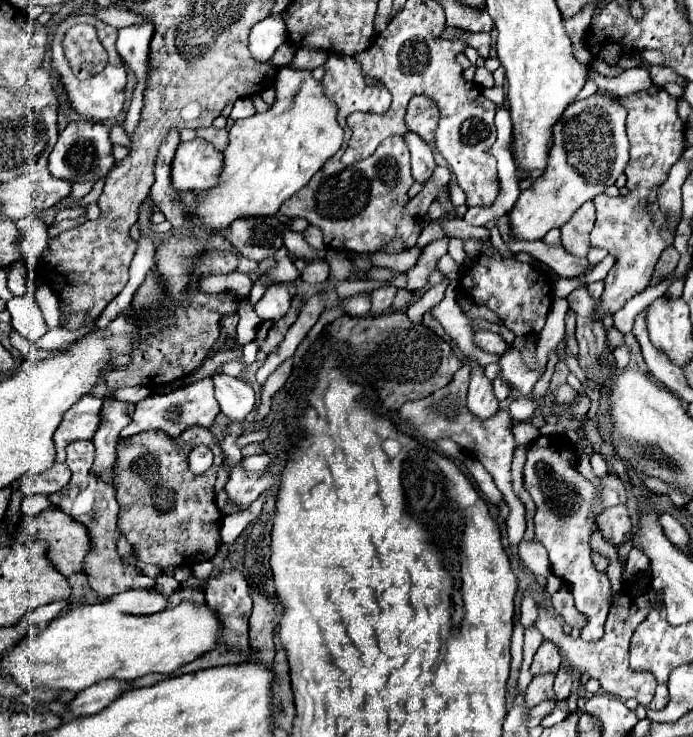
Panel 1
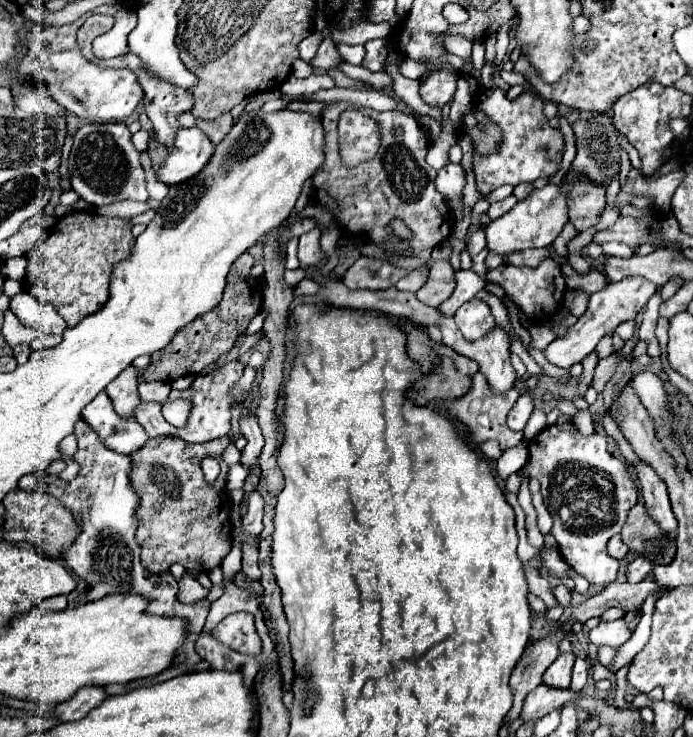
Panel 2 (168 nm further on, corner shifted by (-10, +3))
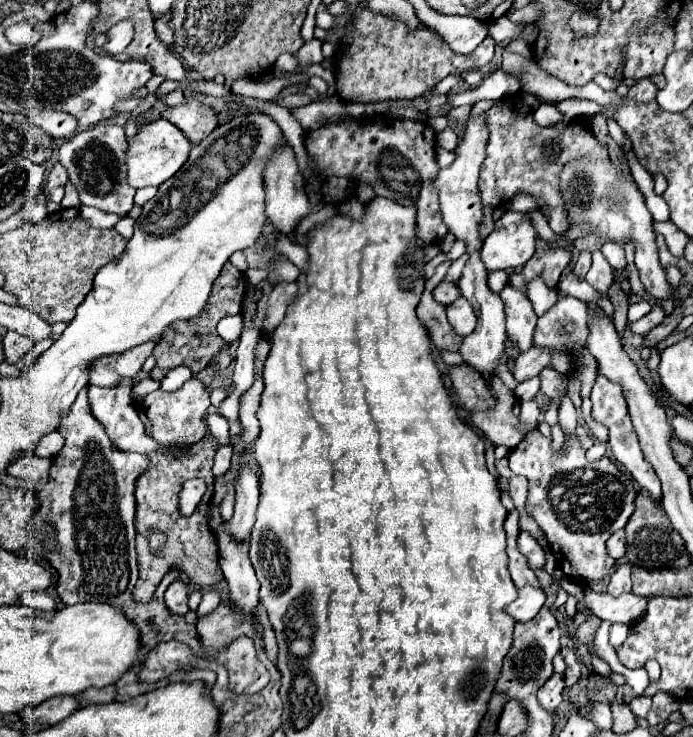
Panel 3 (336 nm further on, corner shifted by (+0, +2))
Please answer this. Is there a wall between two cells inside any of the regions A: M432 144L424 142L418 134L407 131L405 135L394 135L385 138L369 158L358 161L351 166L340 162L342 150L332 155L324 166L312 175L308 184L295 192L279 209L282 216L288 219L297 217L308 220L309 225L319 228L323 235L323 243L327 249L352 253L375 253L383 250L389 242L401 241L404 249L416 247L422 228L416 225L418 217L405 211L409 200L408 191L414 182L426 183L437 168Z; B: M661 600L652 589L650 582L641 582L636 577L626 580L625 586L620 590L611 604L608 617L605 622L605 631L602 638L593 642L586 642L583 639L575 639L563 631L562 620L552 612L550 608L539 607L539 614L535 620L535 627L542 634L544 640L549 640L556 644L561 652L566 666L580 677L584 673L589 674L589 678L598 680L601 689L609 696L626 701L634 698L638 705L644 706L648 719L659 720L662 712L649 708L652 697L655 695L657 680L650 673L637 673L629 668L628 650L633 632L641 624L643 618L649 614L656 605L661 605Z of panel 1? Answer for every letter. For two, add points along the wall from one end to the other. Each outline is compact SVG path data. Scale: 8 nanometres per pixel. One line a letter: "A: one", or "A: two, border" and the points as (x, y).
A: two, border (403, 135), (410, 154), (410, 171), (415, 181)
B: one

